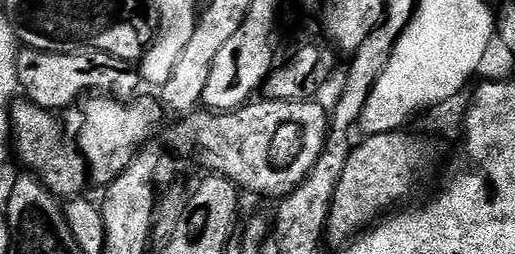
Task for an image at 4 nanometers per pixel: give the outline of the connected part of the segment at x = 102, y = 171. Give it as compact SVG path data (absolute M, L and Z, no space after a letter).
M90 97L90 102L85 106L85 127L81 130L79 150L91 167L91 182L93 178L98 188L110 186L125 171L133 162L133 157L148 143L145 141L149 133L160 124L163 115L162 107L149 98L139 99L134 106L124 106L113 98L116 97Z

